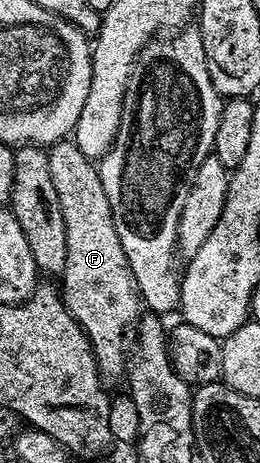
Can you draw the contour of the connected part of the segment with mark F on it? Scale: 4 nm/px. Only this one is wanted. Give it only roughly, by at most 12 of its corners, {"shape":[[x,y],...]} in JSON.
{"shape":[[47,150],[63,303],[123,382],[142,302],[93,158]]}

